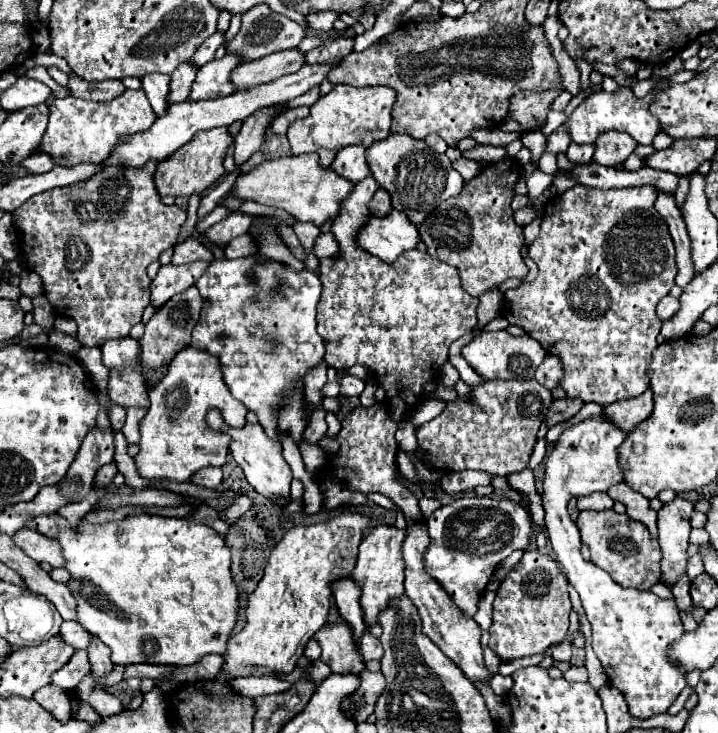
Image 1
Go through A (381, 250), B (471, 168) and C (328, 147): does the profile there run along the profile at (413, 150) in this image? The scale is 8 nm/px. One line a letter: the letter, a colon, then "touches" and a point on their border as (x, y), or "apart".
A: touches (407, 215)
B: touches (458, 171)
C: touches (378, 140)

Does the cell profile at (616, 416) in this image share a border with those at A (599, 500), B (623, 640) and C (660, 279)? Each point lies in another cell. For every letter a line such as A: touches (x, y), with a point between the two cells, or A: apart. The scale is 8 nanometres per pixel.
A: apart
B: touches (613, 424)
C: touches (627, 398)

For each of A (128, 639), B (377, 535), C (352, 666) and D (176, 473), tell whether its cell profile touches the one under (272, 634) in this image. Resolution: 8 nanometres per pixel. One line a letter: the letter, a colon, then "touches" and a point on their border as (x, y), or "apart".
A: touches (226, 645)
B: touches (356, 556)
C: touches (319, 629)
D: apart

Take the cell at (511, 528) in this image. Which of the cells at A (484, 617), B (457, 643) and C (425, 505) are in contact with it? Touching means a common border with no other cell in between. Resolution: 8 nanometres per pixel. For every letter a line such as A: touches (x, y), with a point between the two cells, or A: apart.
A: touches (478, 603)
B: touches (435, 578)
C: touches (433, 512)

